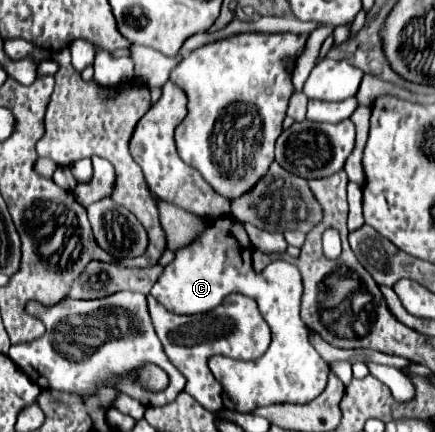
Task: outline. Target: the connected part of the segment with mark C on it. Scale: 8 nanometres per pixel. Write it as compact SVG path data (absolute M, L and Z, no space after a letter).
M229 215L215 219L215 223L209 223L205 217L199 217L199 219L203 221L203 229L201 229L199 237L195 237L193 243L179 247L175 251L175 259L163 269L163 275L159 275L155 287L151 289L151 295L165 309L169 309L171 313L177 313L177 315L193 315L193 313L213 311L227 295L233 295L233 293L249 295L251 299L255 299L257 305L259 305L259 311L263 313L263 319L271 327L271 335L273 335L273 341L271 341L267 353L263 357L259 357L257 361L235 361L235 359L227 359L227 357L211 357L209 359L211 373L223 385L231 403L241 413L253 411L253 409L263 407L263 405L273 405L273 403L311 403L311 399L321 395L321 391L327 385L329 365L311 347L311 343L307 339L309 329L305 327L305 323L299 317L299 309L301 309L299 299L303 295L299 269L295 265L287 263L287 261L275 261L275 263L271 263L269 267L265 267L263 271L257 273L253 269L253 263L251 263L251 255L253 255L251 241L249 241L249 259L245 261L243 259L243 247L239 243L239 237L235 235L237 231L243 231L241 221L235 221L235 217L229 217Z

